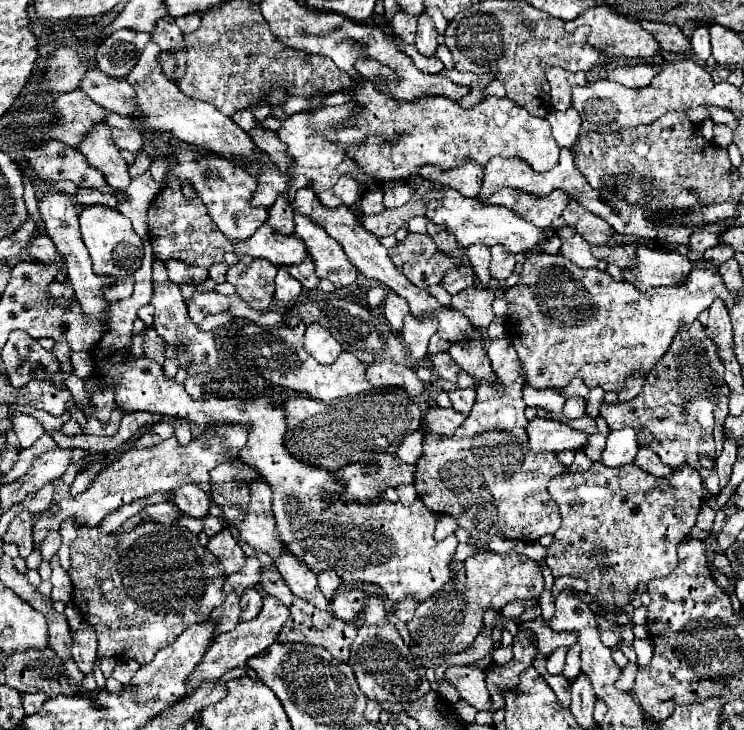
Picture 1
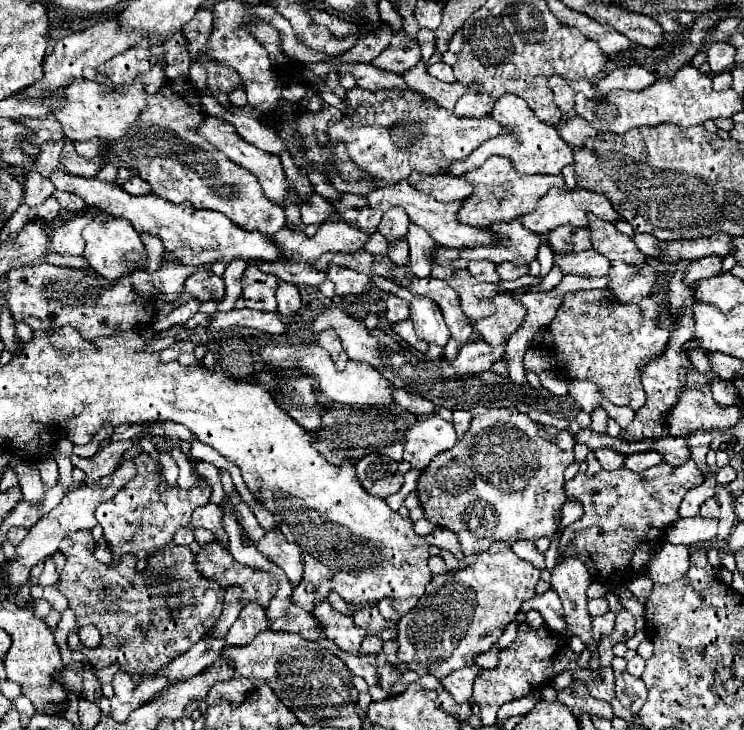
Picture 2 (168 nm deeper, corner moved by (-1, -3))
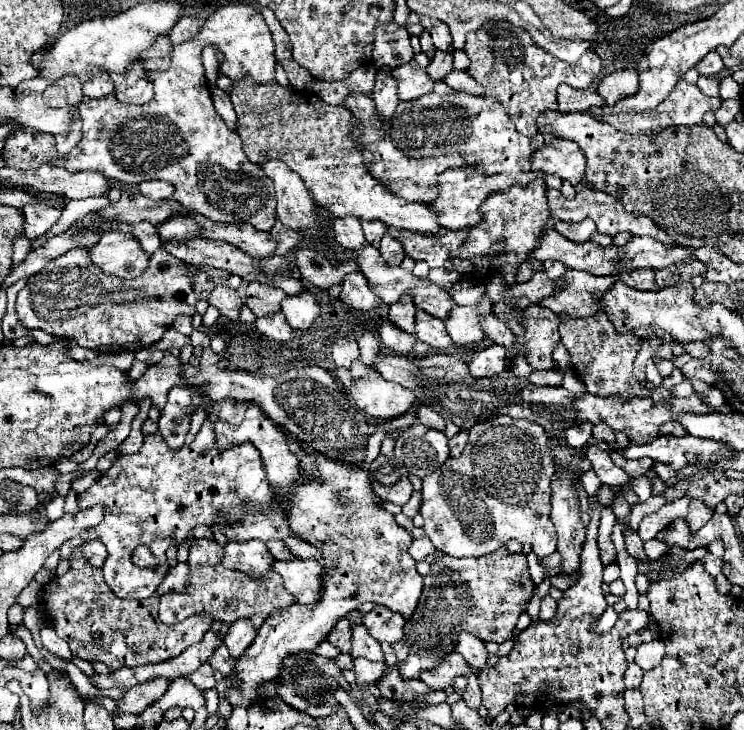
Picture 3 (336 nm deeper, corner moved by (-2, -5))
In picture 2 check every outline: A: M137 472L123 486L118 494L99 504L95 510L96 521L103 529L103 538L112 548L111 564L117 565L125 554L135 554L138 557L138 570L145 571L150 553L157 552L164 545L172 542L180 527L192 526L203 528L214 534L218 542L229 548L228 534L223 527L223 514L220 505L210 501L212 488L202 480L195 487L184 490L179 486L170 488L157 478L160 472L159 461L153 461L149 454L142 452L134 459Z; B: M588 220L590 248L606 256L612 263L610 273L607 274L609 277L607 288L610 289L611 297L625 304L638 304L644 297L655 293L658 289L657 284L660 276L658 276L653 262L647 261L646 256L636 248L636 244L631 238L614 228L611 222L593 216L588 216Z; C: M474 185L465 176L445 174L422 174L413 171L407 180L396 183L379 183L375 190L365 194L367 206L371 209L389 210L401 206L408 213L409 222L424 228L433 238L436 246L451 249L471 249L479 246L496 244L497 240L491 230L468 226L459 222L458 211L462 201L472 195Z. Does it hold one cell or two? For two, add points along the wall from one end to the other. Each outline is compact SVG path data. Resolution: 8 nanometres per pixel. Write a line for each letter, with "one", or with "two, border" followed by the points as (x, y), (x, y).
A: two, border (209, 501), (193, 511), (190, 515), (189, 524)
B: two, border (647, 261), (636, 267), (619, 259), (614, 259), (611, 262)
C: two, border (408, 179), (412, 185), (440, 201), (456, 199), (461, 201)

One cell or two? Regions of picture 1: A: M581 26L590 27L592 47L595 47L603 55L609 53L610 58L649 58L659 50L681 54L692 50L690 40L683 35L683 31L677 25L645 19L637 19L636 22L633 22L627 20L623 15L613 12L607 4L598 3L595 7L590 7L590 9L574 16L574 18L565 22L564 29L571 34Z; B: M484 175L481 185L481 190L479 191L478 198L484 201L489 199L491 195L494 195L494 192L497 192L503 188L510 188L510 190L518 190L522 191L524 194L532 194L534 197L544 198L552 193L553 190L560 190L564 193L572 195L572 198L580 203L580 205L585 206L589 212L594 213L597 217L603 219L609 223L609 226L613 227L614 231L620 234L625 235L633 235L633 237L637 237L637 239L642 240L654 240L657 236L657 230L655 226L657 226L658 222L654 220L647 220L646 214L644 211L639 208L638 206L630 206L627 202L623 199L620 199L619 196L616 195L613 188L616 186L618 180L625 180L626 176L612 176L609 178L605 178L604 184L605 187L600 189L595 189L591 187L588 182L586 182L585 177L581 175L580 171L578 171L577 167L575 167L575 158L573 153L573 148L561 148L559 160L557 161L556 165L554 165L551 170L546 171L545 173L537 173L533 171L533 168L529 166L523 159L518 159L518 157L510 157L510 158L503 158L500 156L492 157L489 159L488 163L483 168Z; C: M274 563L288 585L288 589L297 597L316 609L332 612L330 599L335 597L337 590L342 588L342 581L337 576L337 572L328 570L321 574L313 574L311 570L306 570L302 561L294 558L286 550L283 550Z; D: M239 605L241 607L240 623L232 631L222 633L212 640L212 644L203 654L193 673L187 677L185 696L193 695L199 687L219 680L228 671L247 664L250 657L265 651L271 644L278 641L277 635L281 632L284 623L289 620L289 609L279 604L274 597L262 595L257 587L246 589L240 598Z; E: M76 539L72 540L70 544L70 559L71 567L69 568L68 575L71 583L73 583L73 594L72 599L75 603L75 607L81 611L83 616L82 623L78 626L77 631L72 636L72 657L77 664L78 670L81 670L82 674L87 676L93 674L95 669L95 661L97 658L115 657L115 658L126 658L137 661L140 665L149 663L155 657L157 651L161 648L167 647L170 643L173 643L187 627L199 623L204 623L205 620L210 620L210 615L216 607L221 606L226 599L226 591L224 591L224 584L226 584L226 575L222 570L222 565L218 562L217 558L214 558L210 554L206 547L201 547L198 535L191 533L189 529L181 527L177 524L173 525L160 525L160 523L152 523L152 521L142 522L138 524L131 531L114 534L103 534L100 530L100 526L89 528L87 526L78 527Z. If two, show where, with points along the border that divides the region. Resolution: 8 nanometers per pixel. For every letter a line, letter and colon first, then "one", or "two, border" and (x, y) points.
A: two, border (635, 22), (653, 37), (660, 49)
B: one
C: two, border (318, 574), (318, 587), (329, 599)
D: two, border (264, 596), (260, 611), (254, 617), (240, 622)
E: two, border (82, 623), (86, 623), (95, 631), (98, 656)

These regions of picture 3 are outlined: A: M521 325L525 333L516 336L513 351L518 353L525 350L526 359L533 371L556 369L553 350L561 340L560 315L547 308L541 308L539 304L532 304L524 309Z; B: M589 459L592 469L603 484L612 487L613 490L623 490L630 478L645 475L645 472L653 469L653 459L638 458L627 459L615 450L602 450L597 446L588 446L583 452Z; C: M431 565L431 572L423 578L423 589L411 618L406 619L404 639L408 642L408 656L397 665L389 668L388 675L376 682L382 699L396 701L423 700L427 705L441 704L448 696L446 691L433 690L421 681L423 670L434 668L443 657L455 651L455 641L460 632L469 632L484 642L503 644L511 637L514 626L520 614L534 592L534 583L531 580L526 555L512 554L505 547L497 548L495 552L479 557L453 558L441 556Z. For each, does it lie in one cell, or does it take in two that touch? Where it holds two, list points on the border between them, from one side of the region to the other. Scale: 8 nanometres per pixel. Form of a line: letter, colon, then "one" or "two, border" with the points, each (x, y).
A: one
B: two, border (609, 450), (608, 453), (612, 461), (630, 477)
C: two, border (397, 665), (398, 673), (404, 679), (419, 679)

